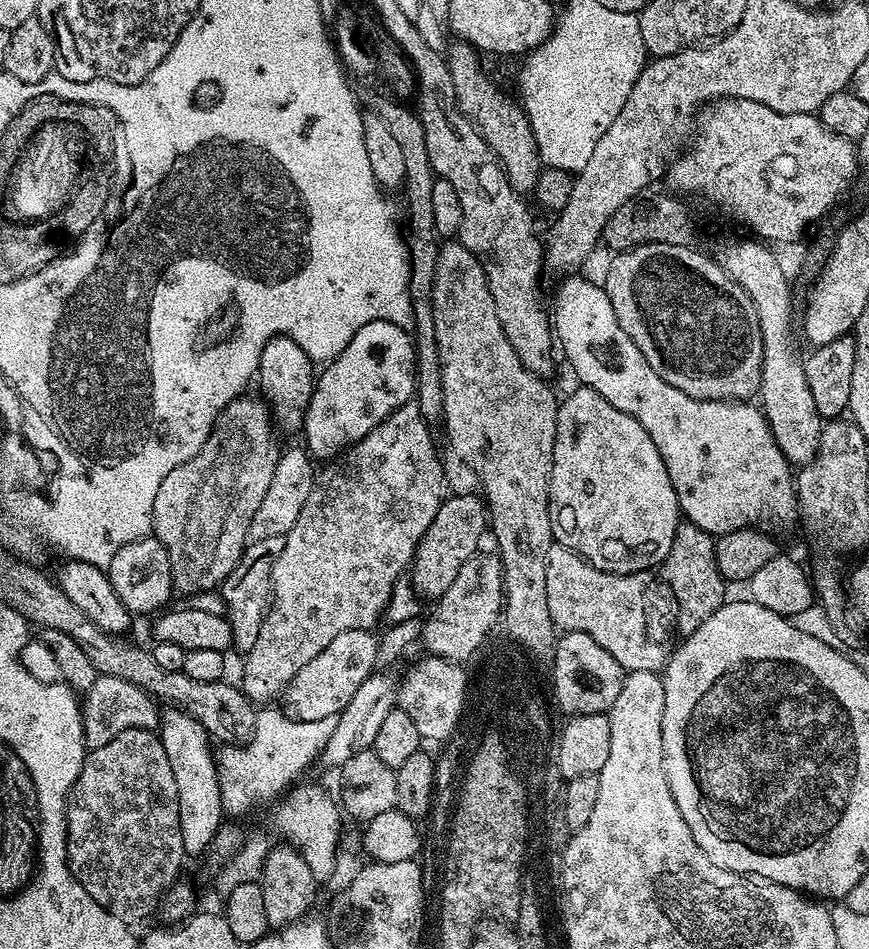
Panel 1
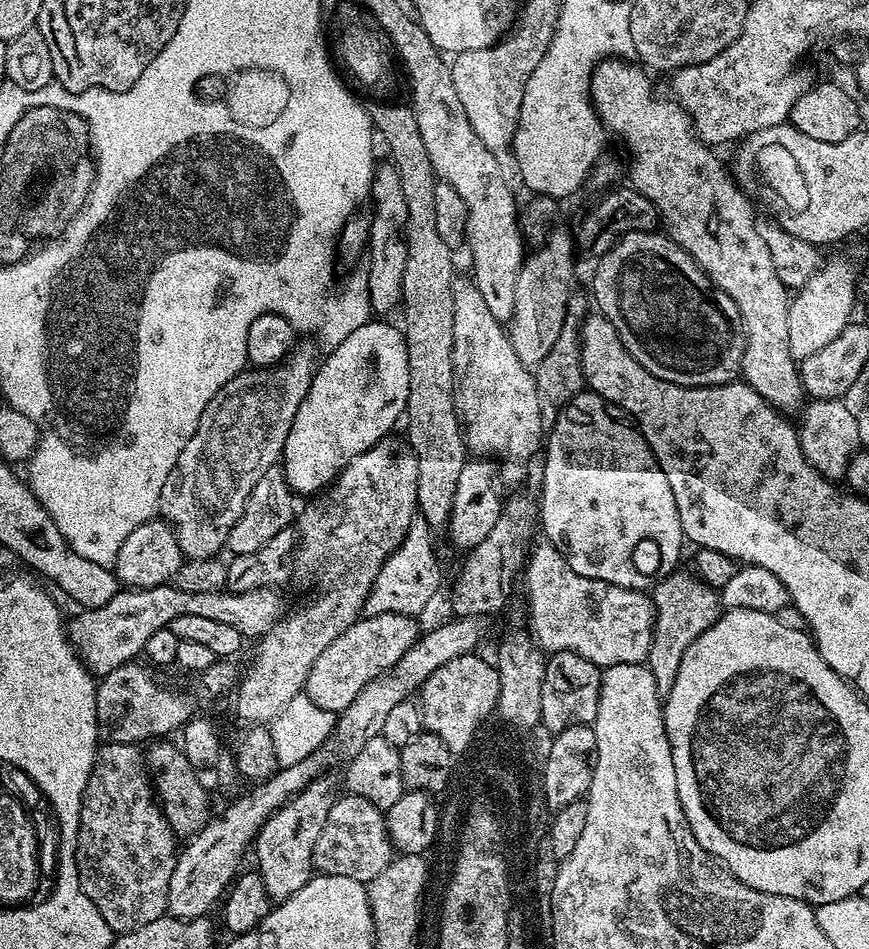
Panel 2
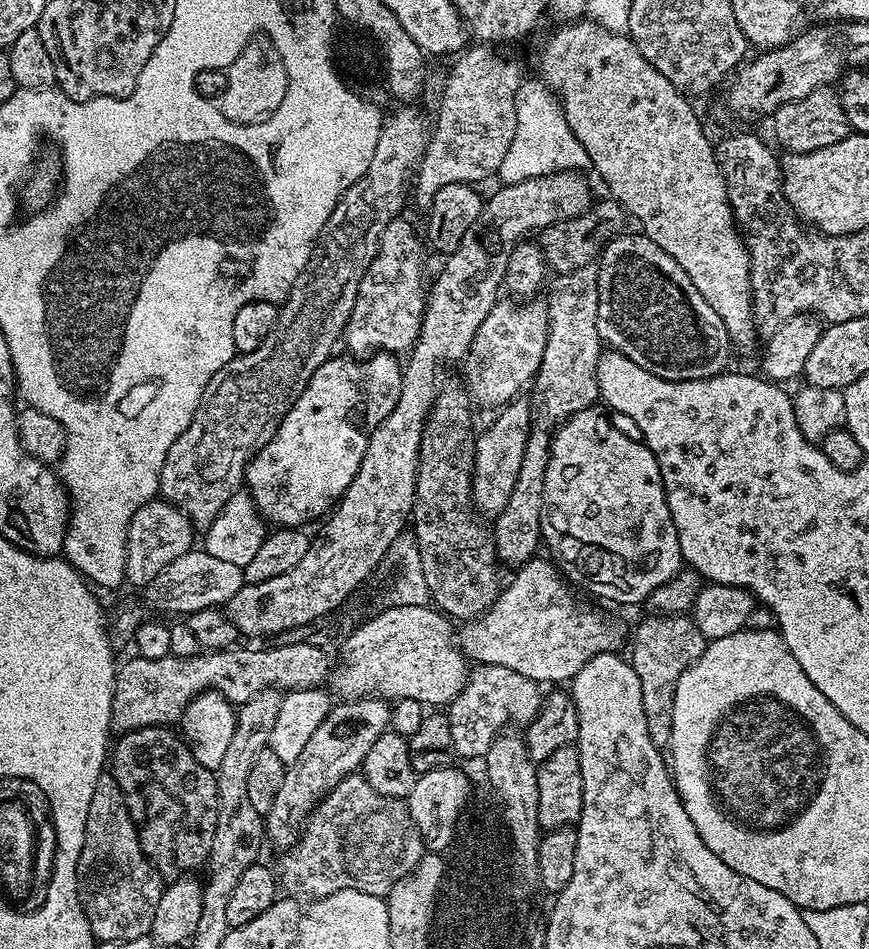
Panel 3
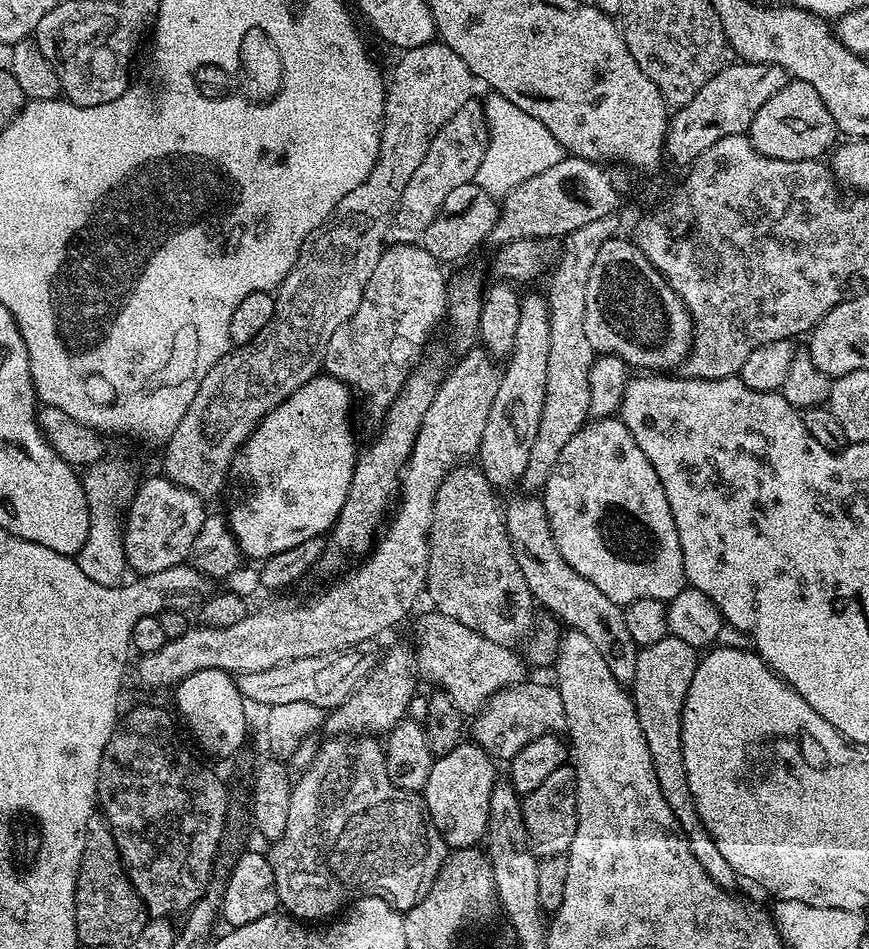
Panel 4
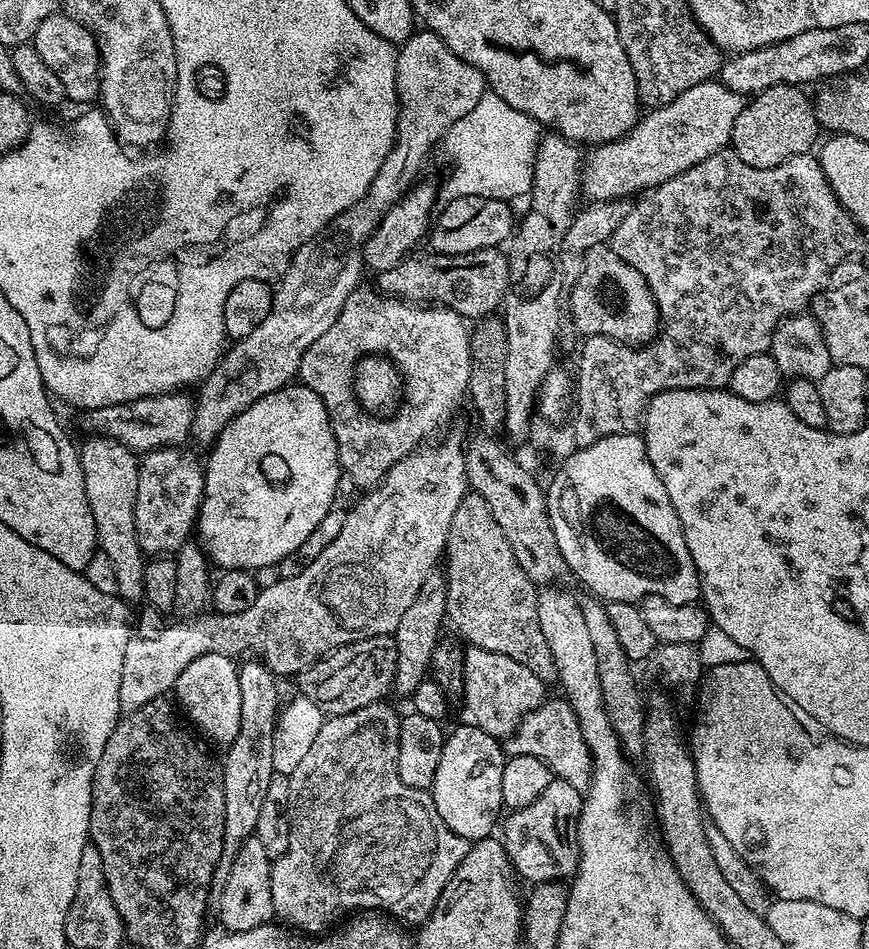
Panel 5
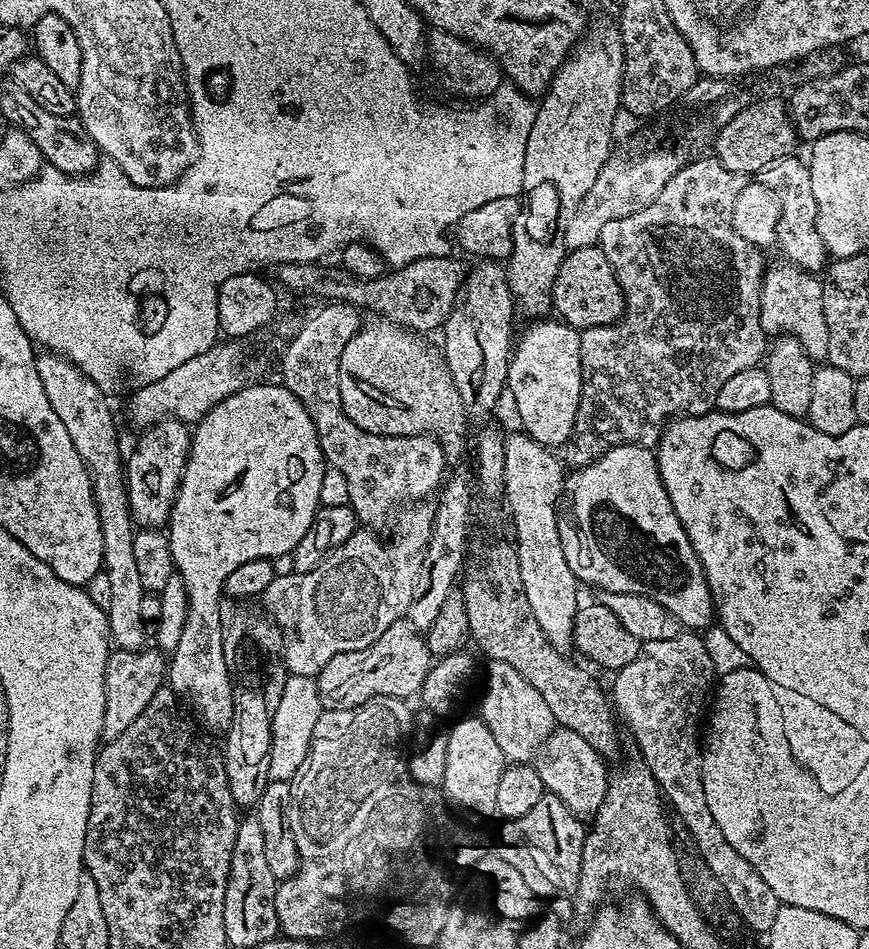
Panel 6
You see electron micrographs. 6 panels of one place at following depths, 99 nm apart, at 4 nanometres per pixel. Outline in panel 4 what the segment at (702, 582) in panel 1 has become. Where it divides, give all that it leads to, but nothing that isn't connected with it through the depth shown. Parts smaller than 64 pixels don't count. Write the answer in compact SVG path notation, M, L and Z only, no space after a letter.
M663 636L658 642L637 651L630 695L638 714L638 726L642 726L642 738L646 738L646 750L650 750L650 762L654 778L658 778L658 790L662 790L666 806L670 806L675 814L680 830L690 846L690 854L694 854L698 866L702 866L707 876L720 882L723 876L733 875L732 867L726 858L722 858L718 846L714 846L710 834L698 818L682 762L682 710L697 663L697 649L682 642L677 636Z

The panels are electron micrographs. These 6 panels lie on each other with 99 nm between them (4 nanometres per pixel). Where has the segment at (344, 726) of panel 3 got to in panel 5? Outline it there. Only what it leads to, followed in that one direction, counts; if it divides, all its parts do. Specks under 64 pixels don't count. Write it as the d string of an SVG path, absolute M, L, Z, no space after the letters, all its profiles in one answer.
M434 570L426 574L426 582L422 582L422 590L418 590L418 598L410 602L406 614L402 614L402 622L398 622L394 633L396 641L396 679L394 692L404 698L411 697L412 691L429 675L432 666L432 655L441 639L440 627L446 624L446 578L443 571Z

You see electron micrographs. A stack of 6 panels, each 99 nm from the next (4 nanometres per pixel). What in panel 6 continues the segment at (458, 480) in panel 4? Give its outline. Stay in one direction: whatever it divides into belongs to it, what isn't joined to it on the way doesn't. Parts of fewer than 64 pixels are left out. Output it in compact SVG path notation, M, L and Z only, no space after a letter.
M511 543L494 544L485 552L484 564L470 568L463 573L462 591L475 647L480 647L489 661L501 660L514 666L542 694L559 727L582 734L600 756L611 758L620 748L620 736L616 733L618 720L609 693L605 689L603 692L590 673L567 660L567 655L542 634L542 626L538 626L538 618L534 618L534 610L526 602L515 547Z

